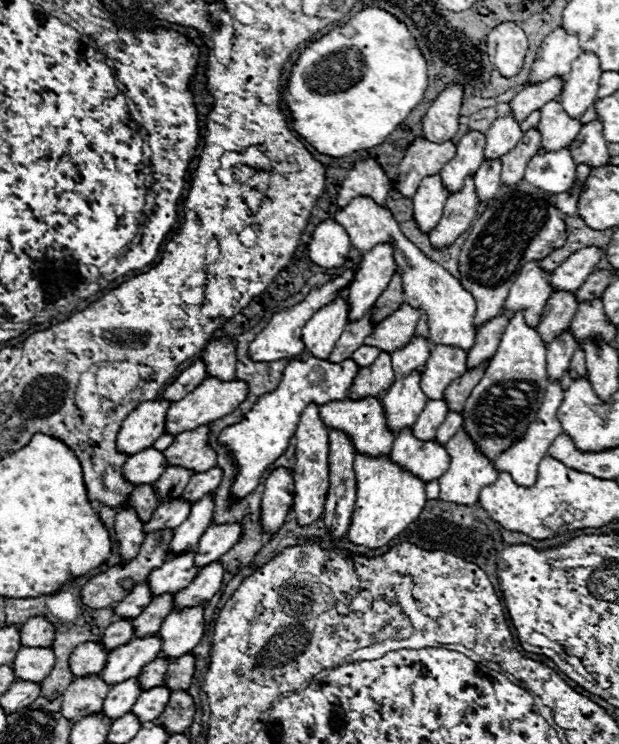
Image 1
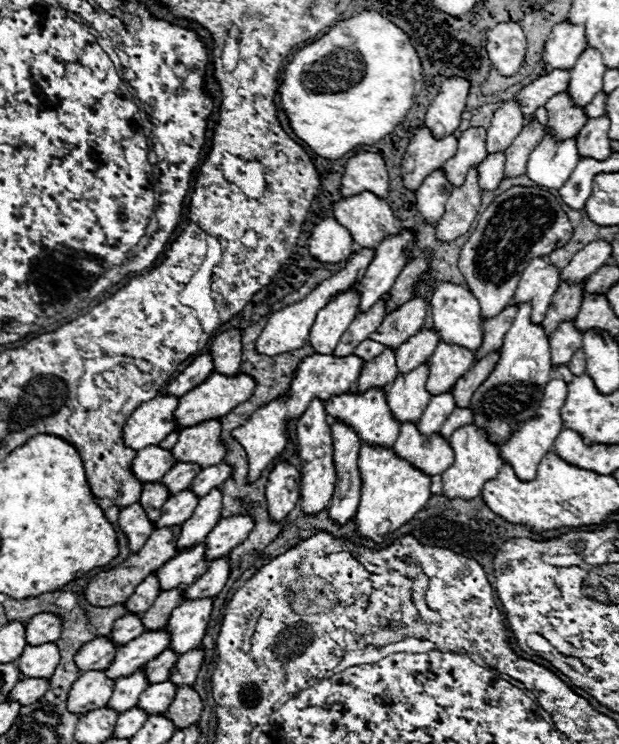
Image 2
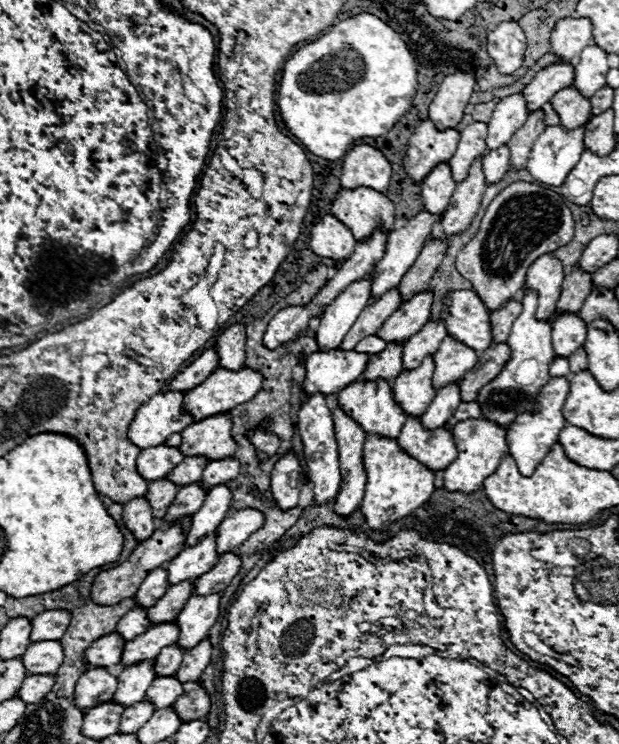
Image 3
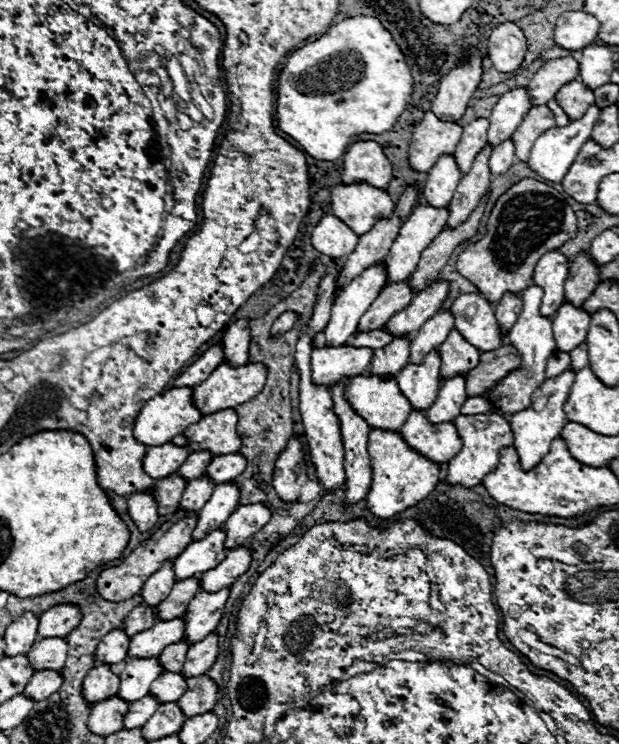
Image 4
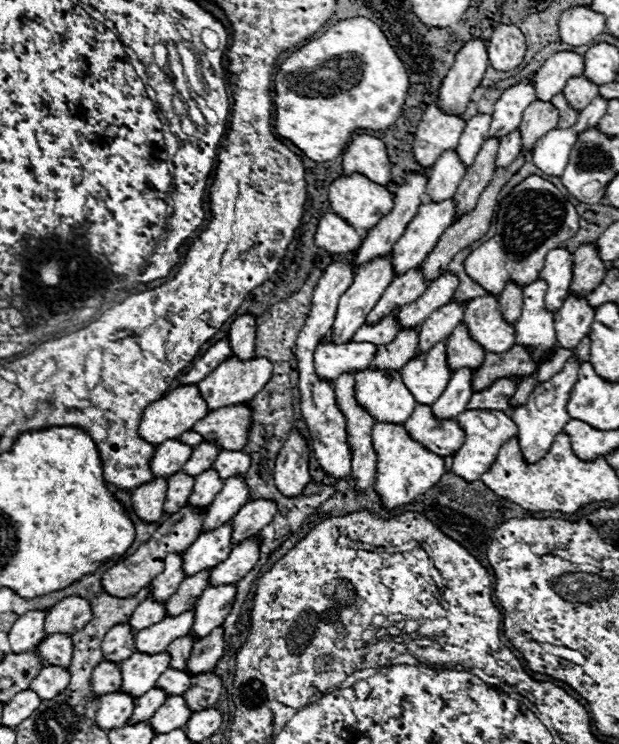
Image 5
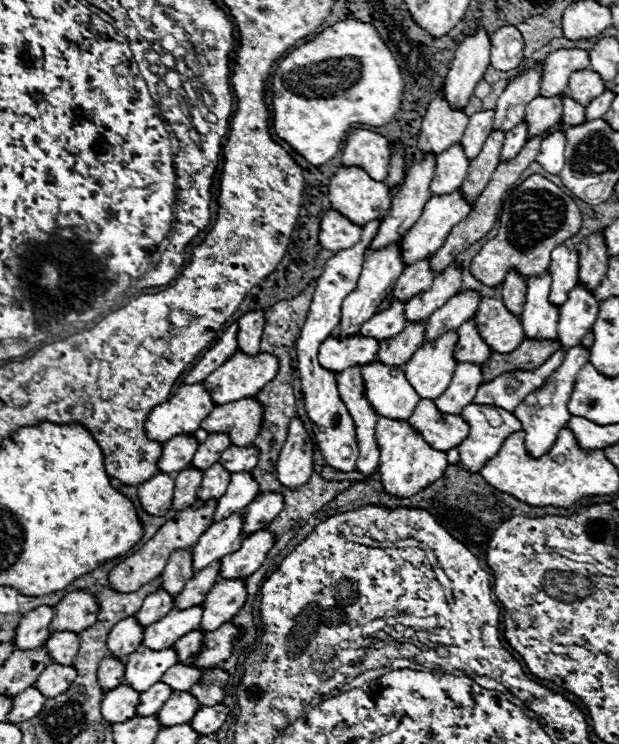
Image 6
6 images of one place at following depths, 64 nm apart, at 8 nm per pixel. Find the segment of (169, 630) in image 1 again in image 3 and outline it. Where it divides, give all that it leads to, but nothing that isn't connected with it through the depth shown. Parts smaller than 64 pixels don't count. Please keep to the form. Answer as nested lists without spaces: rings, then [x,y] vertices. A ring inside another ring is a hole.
[[[222,594],[192,596],[188,604],[184,604],[182,612],[176,616],[176,622],[180,626],[180,648],[194,648],[200,640],[208,636],[210,628],[220,616],[220,598]]]

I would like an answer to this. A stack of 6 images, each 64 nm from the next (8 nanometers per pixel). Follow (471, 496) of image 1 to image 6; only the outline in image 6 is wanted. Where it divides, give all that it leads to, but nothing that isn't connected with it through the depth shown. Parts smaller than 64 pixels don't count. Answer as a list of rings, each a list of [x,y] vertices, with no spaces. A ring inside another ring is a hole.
[[[468,404],[462,410],[460,416],[470,424],[470,434],[458,446],[460,468],[466,468],[468,472],[480,472],[484,462],[498,454],[504,440],[512,432],[522,430],[522,422],[512,412],[502,410],[502,408],[498,408],[498,412],[504,422],[500,426],[490,426],[486,416],[480,412],[480,404]]]

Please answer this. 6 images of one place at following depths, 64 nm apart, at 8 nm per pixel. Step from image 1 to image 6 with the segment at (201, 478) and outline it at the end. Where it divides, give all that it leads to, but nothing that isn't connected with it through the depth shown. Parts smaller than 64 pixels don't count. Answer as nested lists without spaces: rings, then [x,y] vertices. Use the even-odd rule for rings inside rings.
[[[230,446],[228,450],[222,452],[222,458],[218,462],[222,462],[222,466],[236,474],[236,472],[244,472],[244,470],[252,470],[258,464],[258,454],[260,450],[256,446]]]

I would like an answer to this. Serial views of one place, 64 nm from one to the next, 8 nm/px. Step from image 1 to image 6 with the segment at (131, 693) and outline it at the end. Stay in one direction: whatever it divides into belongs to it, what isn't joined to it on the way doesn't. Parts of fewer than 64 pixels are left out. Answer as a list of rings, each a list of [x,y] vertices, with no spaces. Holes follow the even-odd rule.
[[[170,646],[166,650],[142,648],[142,650],[126,656],[124,682],[134,686],[138,692],[146,692],[176,662],[178,662],[178,654],[176,654],[174,646]]]

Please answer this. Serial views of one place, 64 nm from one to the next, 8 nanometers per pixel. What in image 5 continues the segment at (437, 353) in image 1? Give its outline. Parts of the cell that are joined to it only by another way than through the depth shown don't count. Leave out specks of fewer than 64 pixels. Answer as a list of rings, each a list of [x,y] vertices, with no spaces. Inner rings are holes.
[[[460,324],[450,336],[448,336],[448,364],[452,370],[466,366],[466,368],[478,368],[486,356],[486,350],[470,336],[468,328]]]

